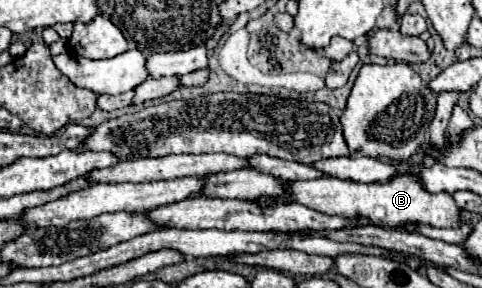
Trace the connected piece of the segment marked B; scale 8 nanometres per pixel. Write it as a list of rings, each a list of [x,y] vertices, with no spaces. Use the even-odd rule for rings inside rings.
[[[402,173],[386,183],[356,183],[342,181],[334,177],[318,177],[312,181],[294,181],[284,187],[282,197],[258,197],[254,203],[262,207],[278,203],[300,203],[318,213],[338,215],[346,219],[368,219],[374,225],[400,229],[406,225],[430,225],[430,227],[458,227],[462,225],[462,215],[450,193],[428,193],[422,183],[412,173]]]

